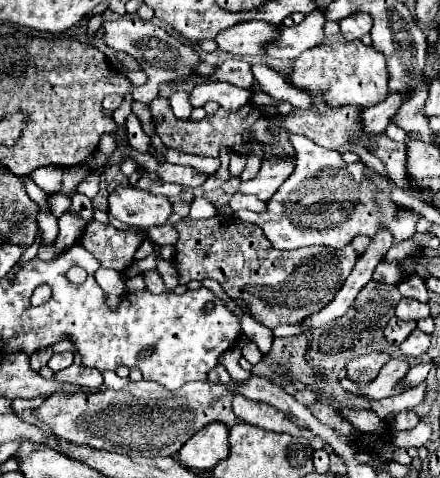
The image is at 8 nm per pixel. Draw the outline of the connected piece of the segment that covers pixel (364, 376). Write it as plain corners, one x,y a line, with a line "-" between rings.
375,351
367,353
367,355
361,355
361,357
355,357
347,365
347,375
349,375
349,379
357,381
359,385
367,385
379,375
381,367
389,359
391,357
387,353
375,353

